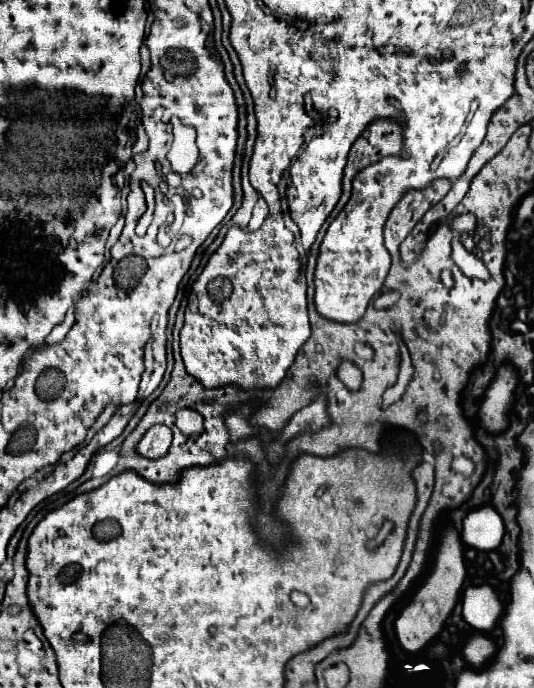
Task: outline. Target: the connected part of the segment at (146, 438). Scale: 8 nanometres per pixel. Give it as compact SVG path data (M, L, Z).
M153 425L137 443L135 451L141 457L145 455L147 459L157 459L169 451L169 445L171 445L171 429L165 425Z

